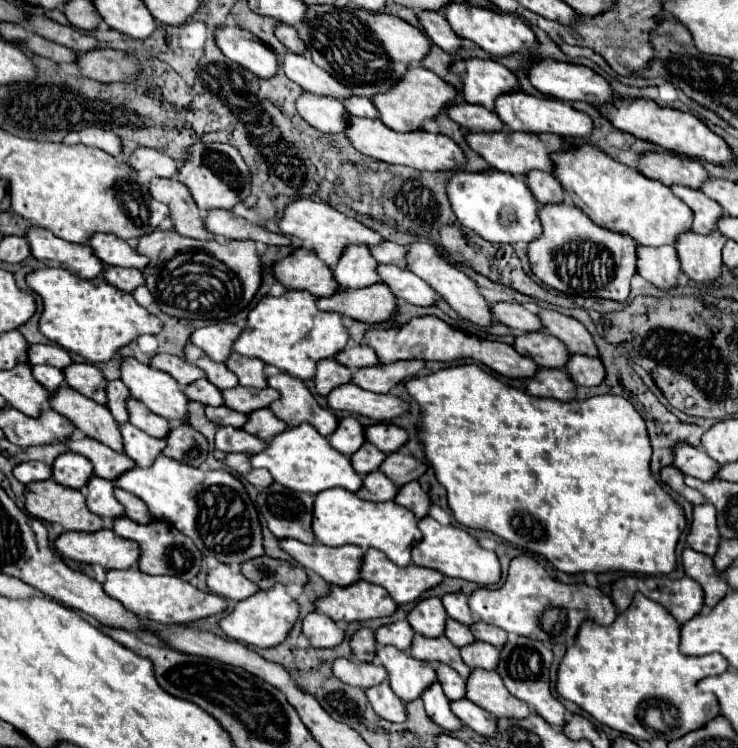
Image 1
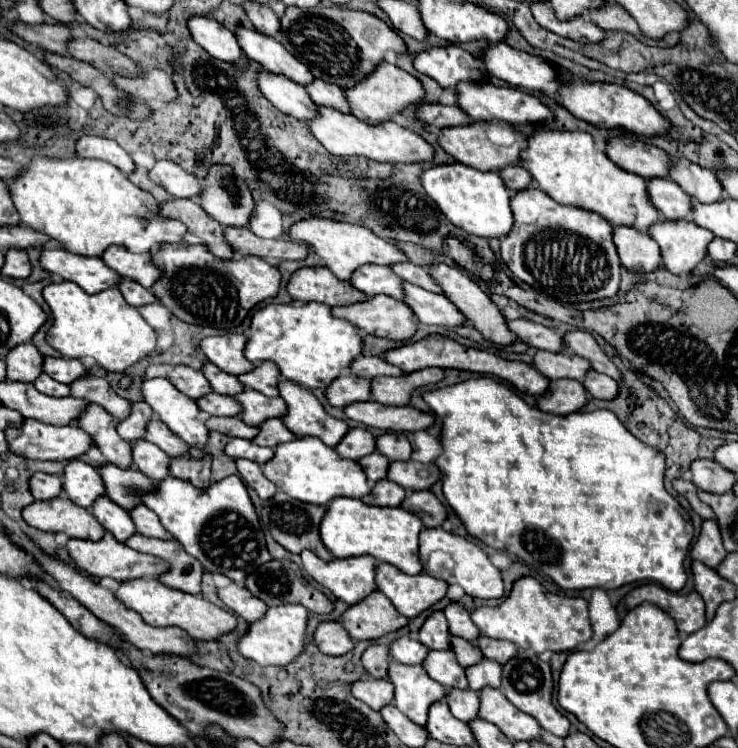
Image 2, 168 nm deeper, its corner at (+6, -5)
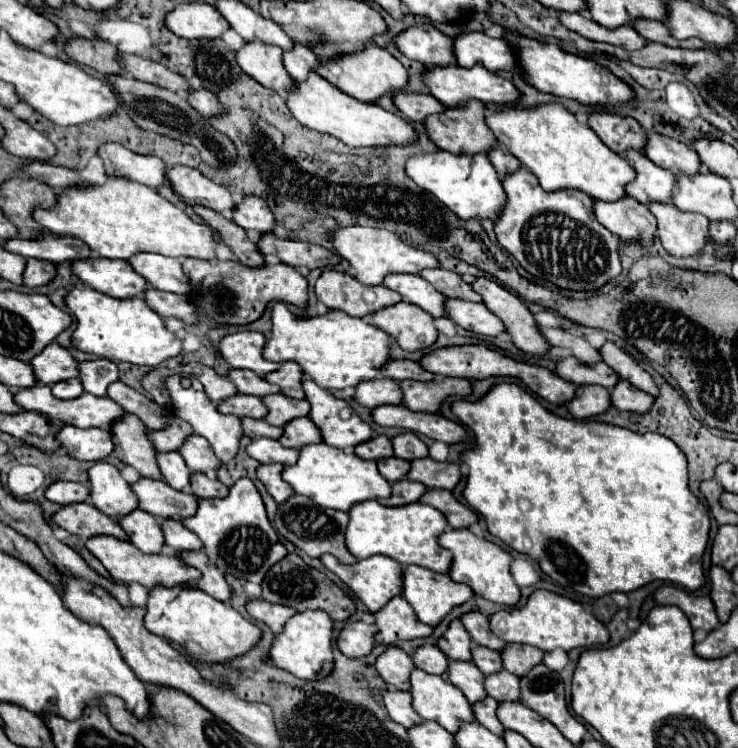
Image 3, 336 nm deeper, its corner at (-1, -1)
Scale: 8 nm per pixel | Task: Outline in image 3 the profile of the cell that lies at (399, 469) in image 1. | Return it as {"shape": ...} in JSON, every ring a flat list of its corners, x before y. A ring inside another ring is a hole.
{"shape":[[431,457,411,461,411,471,407,479,419,481,429,489,449,489,453,491,461,481,461,469,457,463,439,463]]}

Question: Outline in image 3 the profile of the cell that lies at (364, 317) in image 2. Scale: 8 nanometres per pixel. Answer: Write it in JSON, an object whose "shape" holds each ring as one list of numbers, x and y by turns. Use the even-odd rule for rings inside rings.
{"shape":[[397,303,371,315,373,325,393,335,405,351,419,351,431,347,437,341,439,331,433,325,433,317,409,303]]}

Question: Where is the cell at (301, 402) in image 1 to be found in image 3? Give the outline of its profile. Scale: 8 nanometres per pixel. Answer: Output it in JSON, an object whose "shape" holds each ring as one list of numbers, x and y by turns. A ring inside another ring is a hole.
{"shape":[[303,381,307,401,311,403,309,419,321,429,323,441,331,447,353,449,373,437,371,427,343,399,333,397,329,391,317,387,313,381],[343,411,351,411,347,417]]}

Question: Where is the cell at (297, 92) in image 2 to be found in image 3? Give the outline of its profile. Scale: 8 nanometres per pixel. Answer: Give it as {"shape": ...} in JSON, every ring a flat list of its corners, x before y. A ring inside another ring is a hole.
{"shape":[[255,39,253,43,245,43,235,57,239,67,263,87,269,87,273,91,289,91,293,79,281,63,281,53,283,51,279,47,271,47,269,43,257,43]]}

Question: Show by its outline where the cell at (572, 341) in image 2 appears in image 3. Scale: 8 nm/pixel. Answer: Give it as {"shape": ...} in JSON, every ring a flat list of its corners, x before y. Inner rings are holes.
{"shape":[[607,341,601,349,603,361,625,381,629,381,633,387,657,397,657,385,653,377,623,349,619,349,613,341]]}

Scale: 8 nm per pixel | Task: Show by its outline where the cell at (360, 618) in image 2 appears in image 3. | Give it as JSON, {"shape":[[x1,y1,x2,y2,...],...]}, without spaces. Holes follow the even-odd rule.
{"shape":[[403,597,391,599,379,613,375,613,375,625,379,627,375,641,387,647,395,641,425,639,433,633,433,627,421,623,413,607]]}

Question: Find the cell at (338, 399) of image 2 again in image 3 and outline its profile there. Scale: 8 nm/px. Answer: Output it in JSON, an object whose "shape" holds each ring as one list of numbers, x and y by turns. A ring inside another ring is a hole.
{"shape":[[375,379,375,381,359,383,355,389,355,399,359,405,369,409,403,403,399,381,393,381,393,379]]}

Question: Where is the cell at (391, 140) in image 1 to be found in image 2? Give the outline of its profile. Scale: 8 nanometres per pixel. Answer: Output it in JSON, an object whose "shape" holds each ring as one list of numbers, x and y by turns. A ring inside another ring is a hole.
{"shape":[[318,107,318,117,312,119,308,127,332,155,362,155,380,163,430,163,434,159,434,147,426,139,410,129,400,127,394,121,382,125,368,125,354,115,344,115,330,107]]}

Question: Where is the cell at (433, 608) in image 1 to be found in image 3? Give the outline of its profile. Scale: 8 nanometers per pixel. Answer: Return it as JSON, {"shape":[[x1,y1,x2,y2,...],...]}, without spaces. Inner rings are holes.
{"shape":[[459,619,451,621,451,625,445,631,445,635,439,639,439,649,451,661,473,661,473,655,471,655,473,639,465,631,465,627,463,627,463,623]]}

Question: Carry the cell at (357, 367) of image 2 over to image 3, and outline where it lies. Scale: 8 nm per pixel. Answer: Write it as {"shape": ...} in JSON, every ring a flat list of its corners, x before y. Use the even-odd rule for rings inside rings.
{"shape":[[391,359,391,361,387,361,385,367,381,369,379,377,389,377,389,379,397,379,397,381,405,381,405,379,433,381,435,379,435,375,425,371,419,363,405,361,405,359]]}

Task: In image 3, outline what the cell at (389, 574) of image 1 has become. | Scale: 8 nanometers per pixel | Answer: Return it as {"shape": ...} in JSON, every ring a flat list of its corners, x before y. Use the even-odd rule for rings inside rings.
{"shape":[[409,565,403,573,403,597,409,601,409,605,413,605,413,611,417,613,417,617,427,623,429,627,437,627,453,607,467,603,475,593,463,585,463,583,455,583,453,579,449,579,449,575,443,573,435,573,429,571,425,567,417,567,417,565]]}

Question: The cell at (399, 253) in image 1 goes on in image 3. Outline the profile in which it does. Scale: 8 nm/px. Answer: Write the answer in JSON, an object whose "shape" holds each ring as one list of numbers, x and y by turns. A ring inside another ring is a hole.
{"shape":[[425,269,425,271,421,271,421,277,427,279,445,297,465,299,465,301,475,301,475,303,483,301,481,295,473,291,471,283,467,283,461,275,457,275,453,271,447,271,447,269]]}

